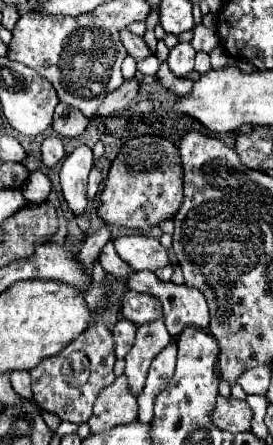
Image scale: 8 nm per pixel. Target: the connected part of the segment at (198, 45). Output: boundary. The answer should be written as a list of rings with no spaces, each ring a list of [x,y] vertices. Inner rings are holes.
[[[203,24],[195,26],[191,45],[196,52],[210,53],[220,44],[219,35],[214,28],[205,27]]]

